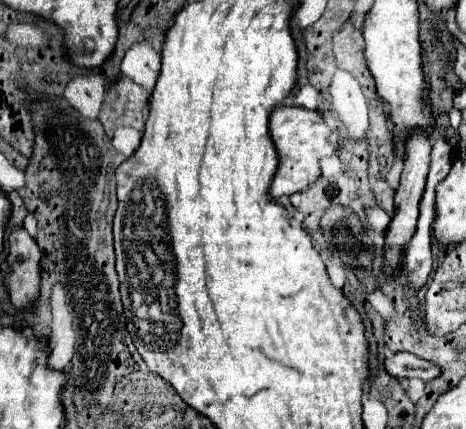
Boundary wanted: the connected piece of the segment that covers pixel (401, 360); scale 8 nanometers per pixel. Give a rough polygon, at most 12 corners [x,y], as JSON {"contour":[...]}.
{"contour":[[409,353],[385,359],[397,379],[431,381],[439,367]]}

